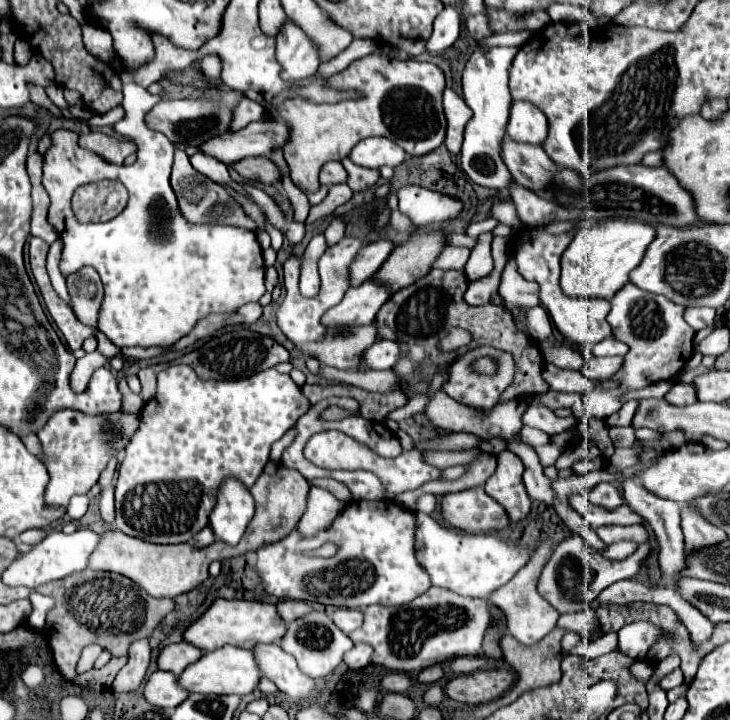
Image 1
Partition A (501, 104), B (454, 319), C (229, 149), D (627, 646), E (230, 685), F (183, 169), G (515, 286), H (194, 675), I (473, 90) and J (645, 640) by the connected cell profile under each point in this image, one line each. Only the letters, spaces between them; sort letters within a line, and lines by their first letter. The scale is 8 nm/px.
A I
B
C
D J
E H
F
G

